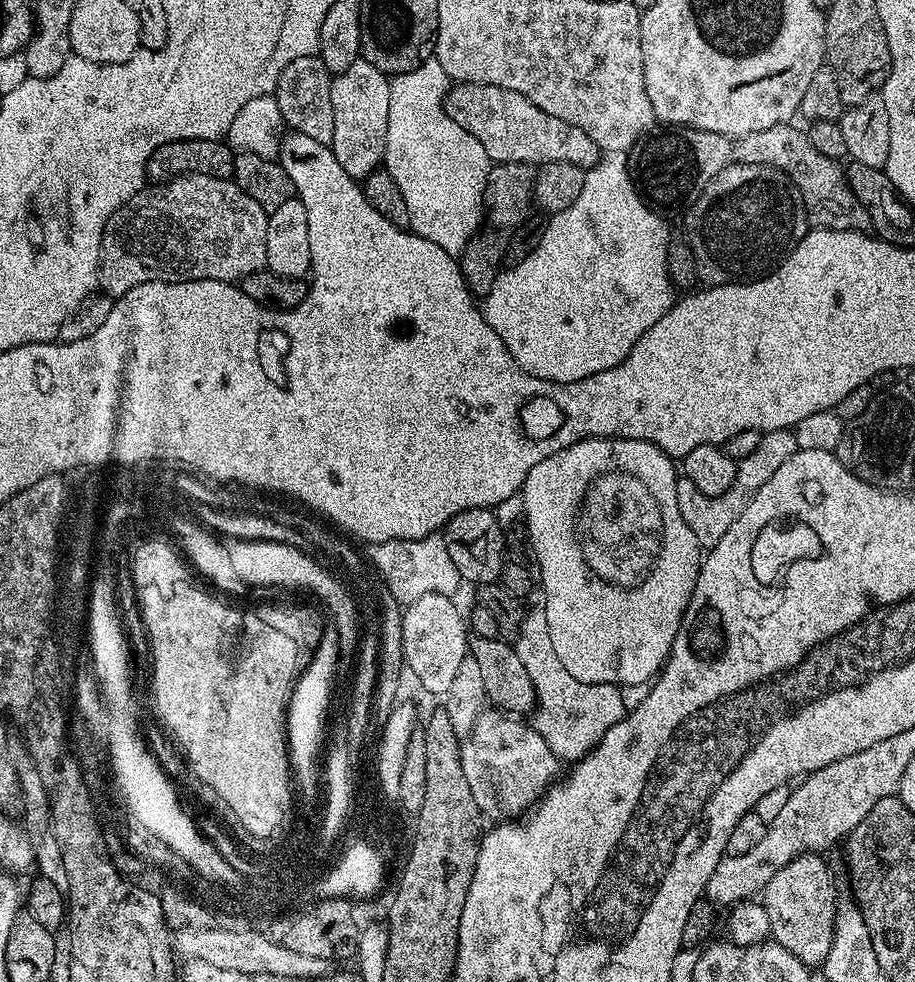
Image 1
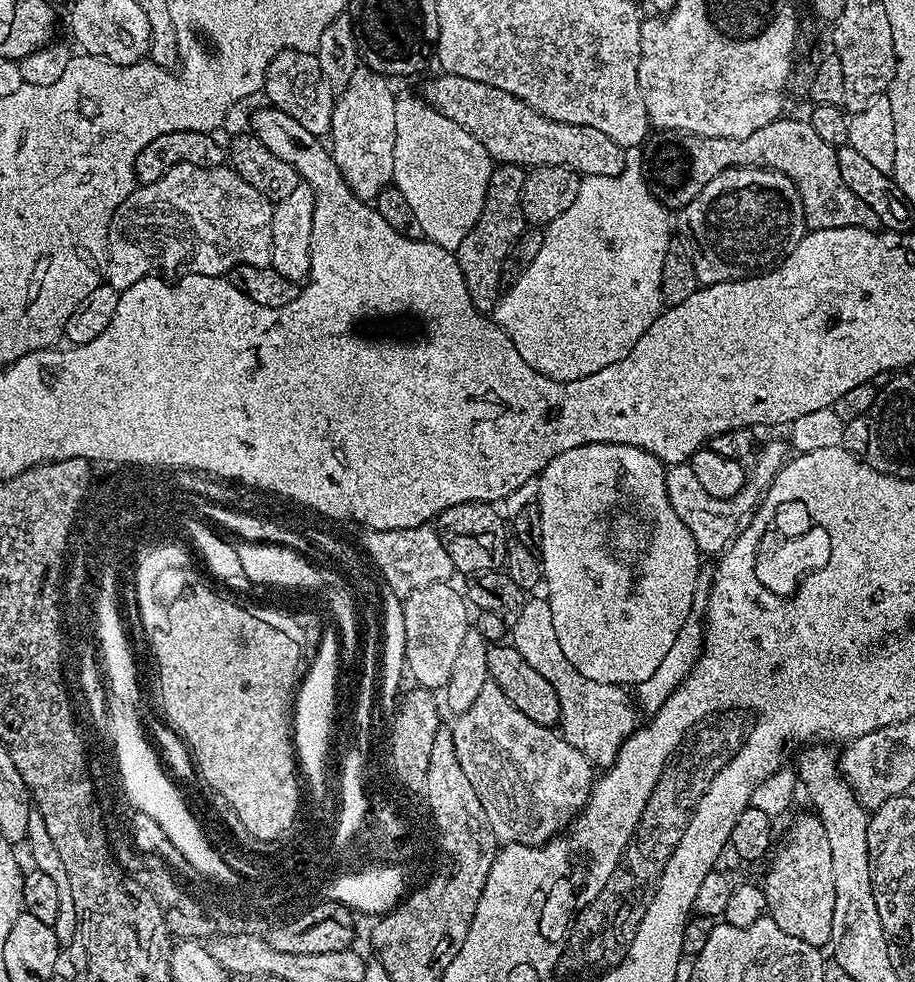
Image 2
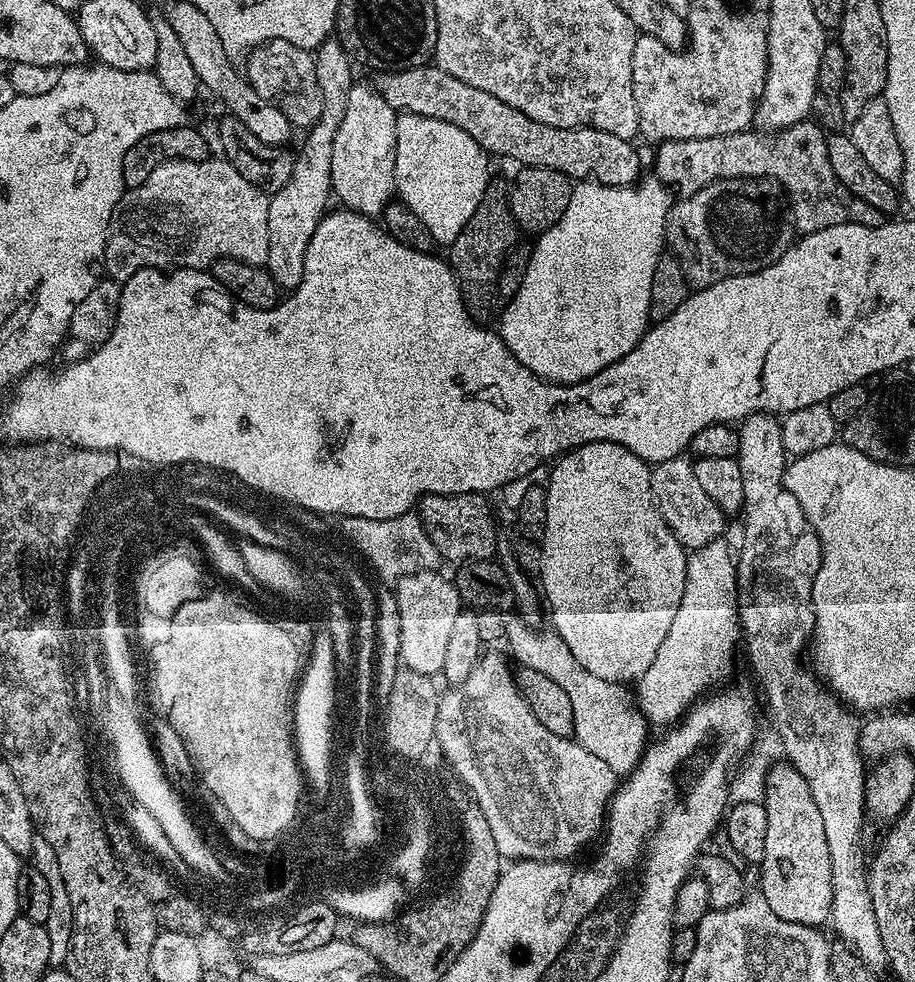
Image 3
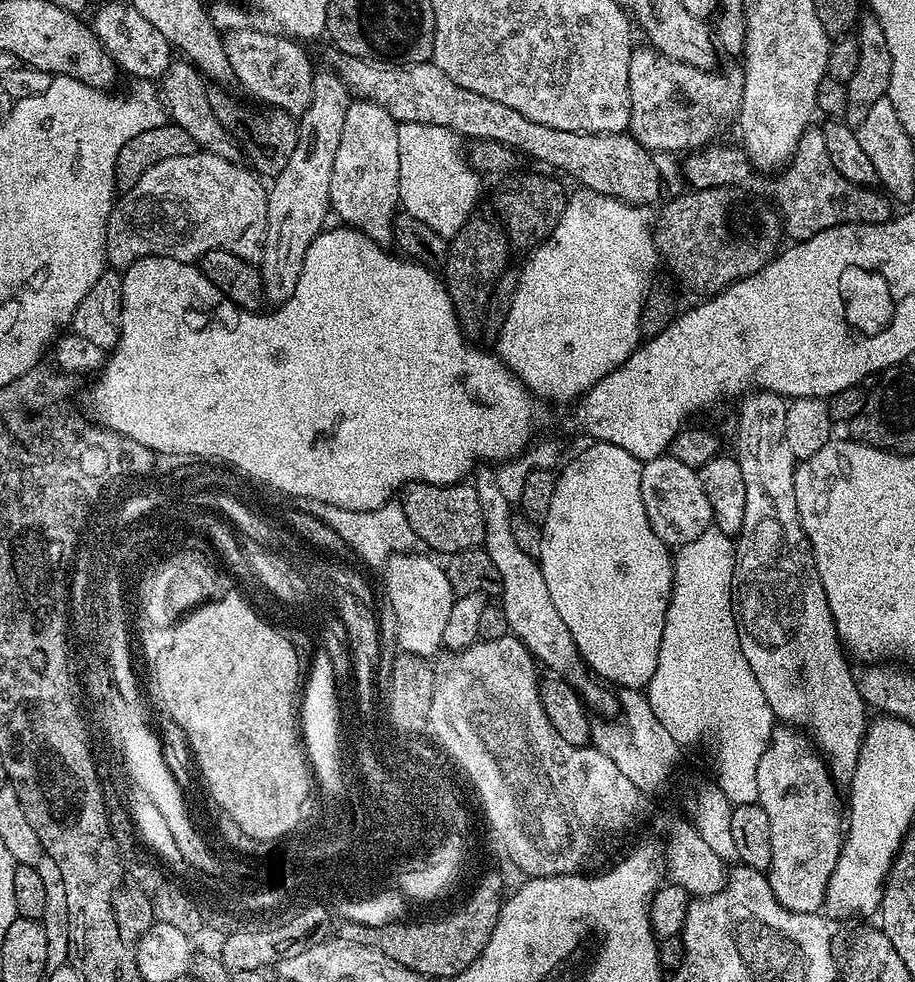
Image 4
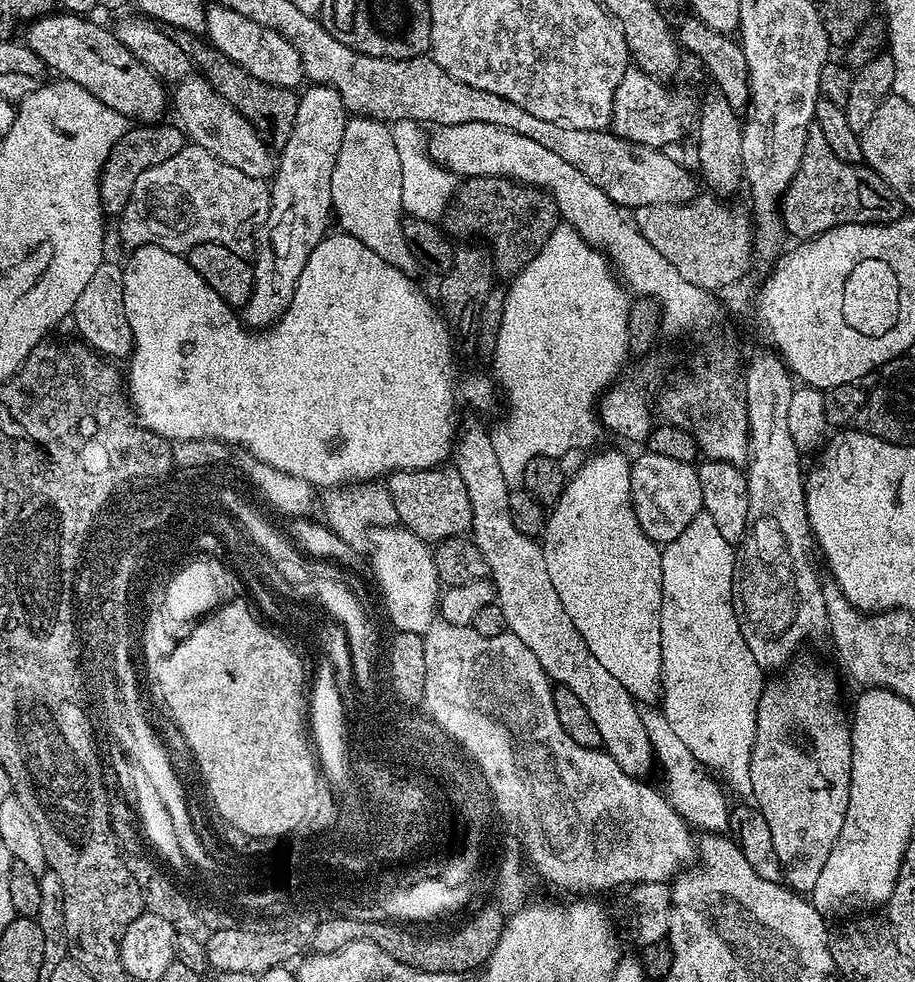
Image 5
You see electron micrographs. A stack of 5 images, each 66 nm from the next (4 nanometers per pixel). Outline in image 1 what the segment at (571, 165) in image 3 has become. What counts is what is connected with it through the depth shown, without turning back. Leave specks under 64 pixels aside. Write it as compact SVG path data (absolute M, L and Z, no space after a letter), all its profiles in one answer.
M453 83L444 95L444 112L458 122L466 134L474 134L474 138L482 142L482 150L486 150L489 161L497 164L518 162L543 166L570 162L587 170L594 167L602 155L586 130L578 130L578 126L570 126L570 122L562 122L562 118L554 118L554 114L538 110L530 98L502 86Z

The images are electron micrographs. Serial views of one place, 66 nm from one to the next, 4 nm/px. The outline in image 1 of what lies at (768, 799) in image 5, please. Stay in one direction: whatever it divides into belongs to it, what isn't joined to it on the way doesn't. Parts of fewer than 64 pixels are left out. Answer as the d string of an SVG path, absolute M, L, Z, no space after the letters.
M815 852L794 857L766 882L762 893L762 903L770 918L771 939L809 966L823 965L826 954L830 954L834 934L838 895L824 858Z

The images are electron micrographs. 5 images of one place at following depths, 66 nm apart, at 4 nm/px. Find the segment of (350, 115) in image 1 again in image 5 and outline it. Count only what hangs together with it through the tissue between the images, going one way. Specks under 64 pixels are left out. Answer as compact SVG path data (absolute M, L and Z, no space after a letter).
M358 115L349 119L334 174L330 174L330 198L335 223L337 220L347 235L358 238L362 246L370 246L370 250L386 258L390 266L408 276L417 275L416 259L406 242L406 234L402 234L406 219L402 206L402 162L398 162L398 146L385 121Z

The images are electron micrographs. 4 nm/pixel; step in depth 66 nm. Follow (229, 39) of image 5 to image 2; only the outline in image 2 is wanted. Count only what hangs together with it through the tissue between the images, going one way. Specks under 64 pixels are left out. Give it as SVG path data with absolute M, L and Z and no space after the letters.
M284 48L272 59L272 65L268 67L264 77L263 95L268 95L267 103L271 107L282 110L282 114L290 114L294 122L299 122L305 130L310 130L310 134L321 138L327 137L332 131L332 105L333 97L328 97L330 93L329 85L324 83L322 70L318 66L318 58L310 52L299 52L293 48Z

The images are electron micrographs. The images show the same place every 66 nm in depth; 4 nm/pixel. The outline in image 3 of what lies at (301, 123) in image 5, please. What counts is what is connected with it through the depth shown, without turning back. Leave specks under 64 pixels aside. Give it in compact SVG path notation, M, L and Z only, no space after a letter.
M329 38L315 49L318 86L322 90L322 118L312 128L307 129L304 149L295 157L290 182L282 190L271 193L268 202L268 221L270 222L270 254L268 255L268 273L276 280L282 290L291 290L302 282L302 270L306 262L306 246L314 238L318 222L329 207L328 196L333 195L330 178L330 158L334 154L334 134L346 114L346 102L354 83L352 77L353 57L342 47L339 39Z

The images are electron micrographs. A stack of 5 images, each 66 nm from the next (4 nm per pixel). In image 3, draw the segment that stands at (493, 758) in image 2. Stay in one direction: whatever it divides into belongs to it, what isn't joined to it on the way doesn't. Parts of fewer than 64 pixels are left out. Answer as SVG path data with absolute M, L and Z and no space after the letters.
M488 650L481 655L480 661L477 662L476 668L464 679L455 685L453 692L445 691L440 697L440 709L438 710L438 718L434 725L434 740L444 751L444 756L448 759L450 767L456 771L464 788L468 792L475 789L476 793L471 798L481 800L479 804L483 805L482 814L486 818L486 822L490 822L490 834L494 834L494 846L498 846L501 857L505 861L515 862L517 860L567 860L571 861L592 839L599 837L606 828L606 817L612 798L616 794L618 787L618 775L610 766L602 762L597 755L586 750L582 745L578 744L575 739L559 736L558 734L550 734L550 730L546 730L546 726L542 726L542 722L538 722L538 718L534 716L534 710L530 710L530 706L526 702L526 698L521 694L520 687L516 685L514 668L507 659L496 653L496 650Z

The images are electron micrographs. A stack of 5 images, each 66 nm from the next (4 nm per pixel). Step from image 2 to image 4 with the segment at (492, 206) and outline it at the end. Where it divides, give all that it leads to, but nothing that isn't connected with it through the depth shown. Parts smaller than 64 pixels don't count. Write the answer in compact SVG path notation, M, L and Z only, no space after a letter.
M473 215L464 223L464 228L451 237L448 246L446 265L446 283L456 317L461 326L480 324L486 326L494 314L492 295L496 292L496 283L508 264L508 235L495 219L488 216Z

